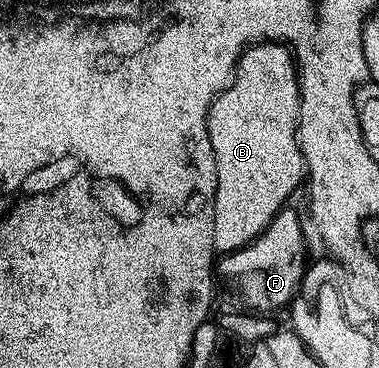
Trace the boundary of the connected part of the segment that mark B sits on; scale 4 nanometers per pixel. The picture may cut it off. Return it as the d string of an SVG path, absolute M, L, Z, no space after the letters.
M269 40L269 42L265 42L265 44L259 44L259 46L253 46L253 48L245 48L243 50L243 54L239 52L239 58L243 60L243 64L241 64L241 70L239 70L239 78L237 78L237 84L215 104L215 108L213 108L213 114L211 114L211 134L213 134L213 156L217 158L217 184L219 184L219 198L217 198L217 220L213 224L213 234L215 238L217 238L217 244L219 246L223 246L223 248L239 248L239 252L245 252L245 250L249 250L251 246L253 246L253 242L255 242L255 238L257 238L257 234L261 234L265 232L265 224L269 223L269 218L273 218L273 212L285 202L285 198L287 198L287 194L291 192L291 188L293 188L293 184L299 180L299 174L301 174L301 158L299 158L299 154L297 154L297 150L295 150L295 140L293 140L293 128L295 128L295 112L297 112L297 92L303 92L303 64L299 64L299 48L295 48L295 44L275 44L275 40Z

